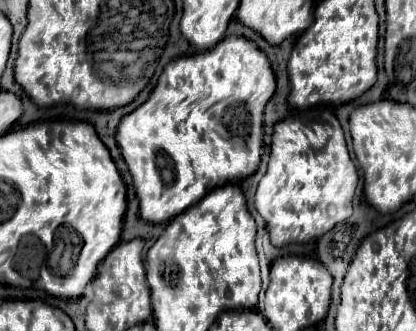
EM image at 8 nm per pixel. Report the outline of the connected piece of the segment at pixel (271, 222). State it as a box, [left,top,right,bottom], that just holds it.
[255,109,359,247]

